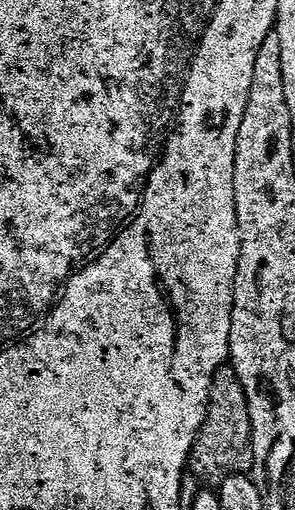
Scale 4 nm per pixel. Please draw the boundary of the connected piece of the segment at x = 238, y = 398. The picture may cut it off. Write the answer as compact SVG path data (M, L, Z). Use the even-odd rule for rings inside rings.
M229 365L219 367L213 377L207 420L203 422L203 427L199 430L199 436L196 437L191 450L191 457L197 455L205 455L205 459L217 461L217 465L221 467L221 483L224 483L230 475L247 475L255 467L247 391L241 385L237 373Z

